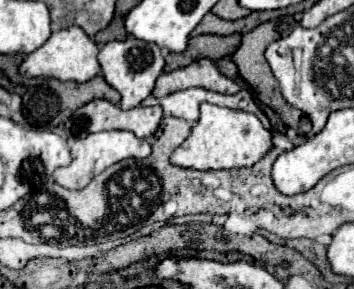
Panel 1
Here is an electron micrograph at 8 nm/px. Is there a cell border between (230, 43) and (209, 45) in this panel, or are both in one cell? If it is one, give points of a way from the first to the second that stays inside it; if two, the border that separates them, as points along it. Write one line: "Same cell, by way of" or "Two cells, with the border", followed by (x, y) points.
Same cell, by way of (220, 46)

